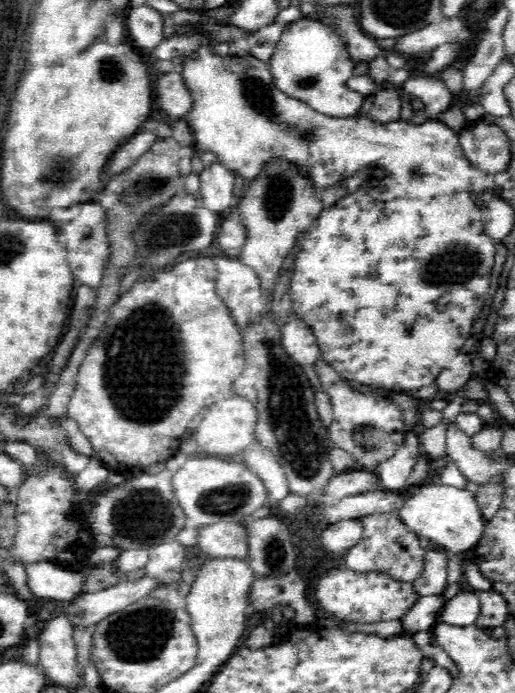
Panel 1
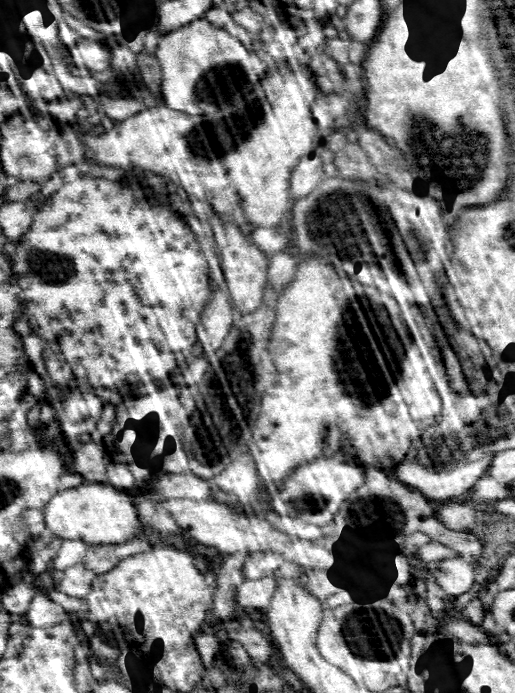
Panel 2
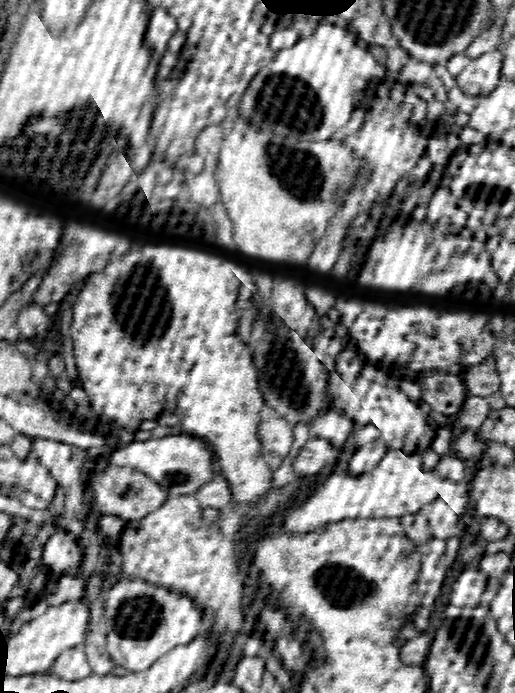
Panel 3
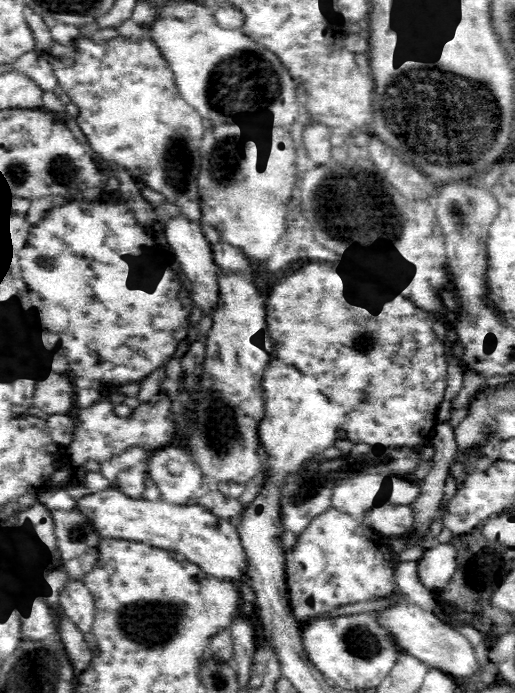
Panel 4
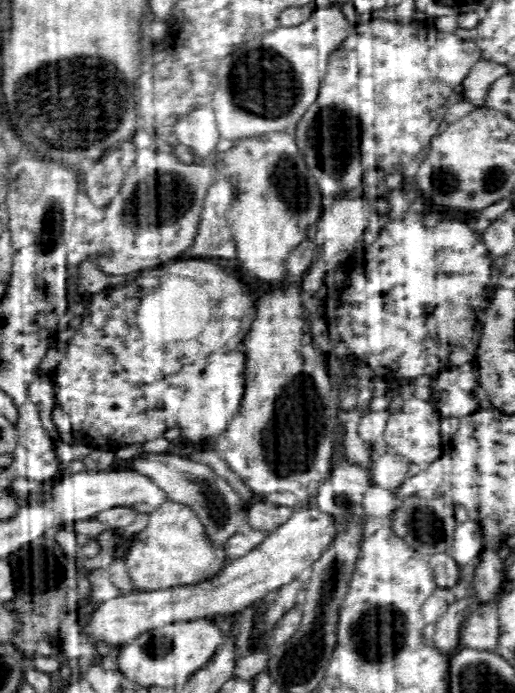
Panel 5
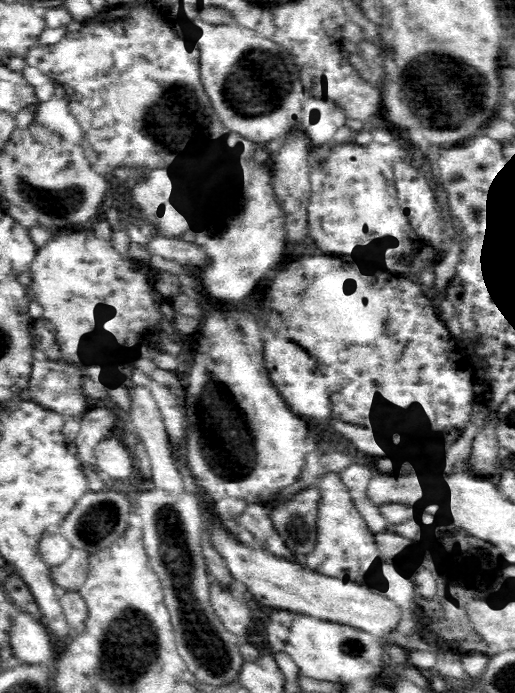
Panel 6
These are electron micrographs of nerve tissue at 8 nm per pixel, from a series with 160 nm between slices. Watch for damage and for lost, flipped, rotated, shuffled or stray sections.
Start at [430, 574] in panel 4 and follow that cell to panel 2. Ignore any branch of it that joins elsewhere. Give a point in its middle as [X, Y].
[456, 576]

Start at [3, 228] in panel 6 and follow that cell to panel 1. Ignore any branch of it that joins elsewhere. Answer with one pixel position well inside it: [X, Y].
[496, 217]

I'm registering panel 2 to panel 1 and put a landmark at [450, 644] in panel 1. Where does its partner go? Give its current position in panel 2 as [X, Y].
[64, 644]

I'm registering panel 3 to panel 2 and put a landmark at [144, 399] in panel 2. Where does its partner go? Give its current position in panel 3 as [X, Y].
[386, 382]

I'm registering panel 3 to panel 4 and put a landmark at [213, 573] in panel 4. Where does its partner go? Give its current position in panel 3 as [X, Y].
[295, 545]

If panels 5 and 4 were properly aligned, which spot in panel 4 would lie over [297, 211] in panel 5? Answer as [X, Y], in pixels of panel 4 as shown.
[217, 211]

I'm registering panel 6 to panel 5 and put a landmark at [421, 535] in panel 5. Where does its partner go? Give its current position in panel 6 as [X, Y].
[93, 535]

